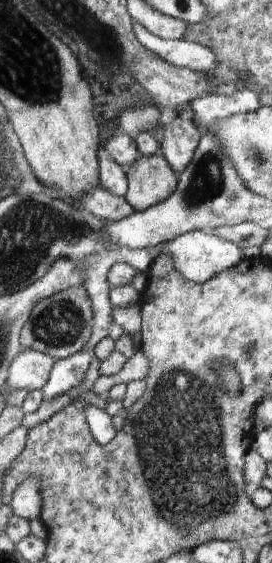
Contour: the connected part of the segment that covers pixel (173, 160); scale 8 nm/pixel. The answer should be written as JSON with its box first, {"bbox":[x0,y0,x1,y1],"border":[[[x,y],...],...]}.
{"bbox":[160,114,202,176],"border":[[[177,114],[163,127],[163,143],[160,152],[179,176],[192,161],[202,131],[197,128],[190,115]]]}

